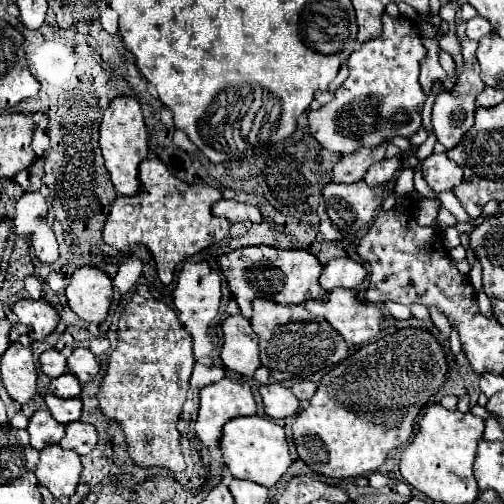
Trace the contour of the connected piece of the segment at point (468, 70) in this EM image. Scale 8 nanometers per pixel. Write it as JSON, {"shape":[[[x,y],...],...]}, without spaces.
{"shape":[[[462,39],[462,55],[464,55],[464,67],[458,77],[456,87],[452,93],[480,93],[484,89],[484,81],[480,79],[480,67],[476,65],[476,43],[470,39]]]}

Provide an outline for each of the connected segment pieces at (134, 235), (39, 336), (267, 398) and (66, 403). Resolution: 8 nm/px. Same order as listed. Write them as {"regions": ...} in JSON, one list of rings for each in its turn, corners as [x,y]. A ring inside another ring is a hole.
{"regions":[[[[158,157],[144,159],[140,163],[138,181],[140,191],[134,197],[114,199],[102,233],[104,241],[118,249],[128,247],[132,243],[146,245],[156,261],[158,277],[164,285],[172,283],[174,271],[184,259],[222,241],[228,235],[230,223],[240,223],[248,219],[252,223],[260,223],[263,220],[260,209],[256,209],[256,206],[222,199],[222,193],[210,185],[188,185],[176,179]],[[220,217],[228,219],[230,223]]],[[[44,299],[16,301],[12,311],[20,319],[20,323],[24,323],[30,329],[30,339],[34,339],[34,341],[46,339],[56,329],[56,325],[60,321],[56,309]]],[[[278,383],[274,385],[262,385],[260,395],[264,401],[264,411],[272,419],[286,419],[286,417],[296,417],[300,401],[296,395]]],[[[52,393],[44,395],[44,401],[46,401],[46,407],[50,409],[52,417],[66,425],[66,423],[72,423],[76,419],[80,419],[80,413],[82,413],[82,401],[80,397],[74,397],[74,399],[60,399]]]]}

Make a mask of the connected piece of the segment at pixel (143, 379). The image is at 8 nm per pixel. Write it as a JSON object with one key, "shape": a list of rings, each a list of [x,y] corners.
{"shape":[[[138,285],[132,293],[132,299],[126,303],[120,321],[118,321],[118,345],[108,355],[108,371],[100,381],[100,391],[96,393],[100,411],[120,425],[120,431],[128,445],[128,455],[140,467],[162,467],[172,475],[186,469],[182,451],[180,451],[180,433],[176,423],[180,419],[182,403],[188,395],[188,379],[192,375],[194,355],[192,355],[192,337],[180,325],[176,311],[166,303],[154,299],[146,285]]]}

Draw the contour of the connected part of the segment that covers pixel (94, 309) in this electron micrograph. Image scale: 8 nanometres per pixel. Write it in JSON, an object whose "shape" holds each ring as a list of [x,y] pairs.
{"shape":[[[80,267],[66,287],[68,307],[92,325],[100,325],[112,303],[112,281],[98,267]]]}

